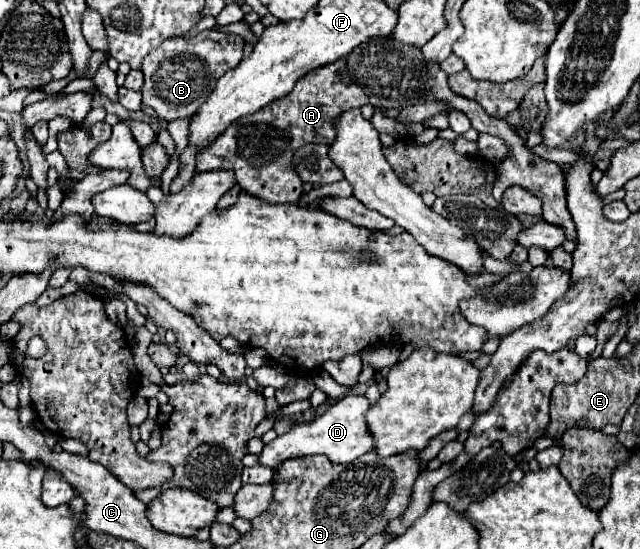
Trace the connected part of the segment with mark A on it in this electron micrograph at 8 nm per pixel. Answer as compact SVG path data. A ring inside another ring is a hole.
M342 57L304 75L294 85L290 95L234 121L206 151L200 151L196 155L196 169L230 169L234 171L242 191L258 195L268 203L294 203L302 197L302 179L298 177L292 163L294 153L308 143L334 143L336 119L344 111L358 109L364 103L368 103L366 93L350 79L346 57Z

